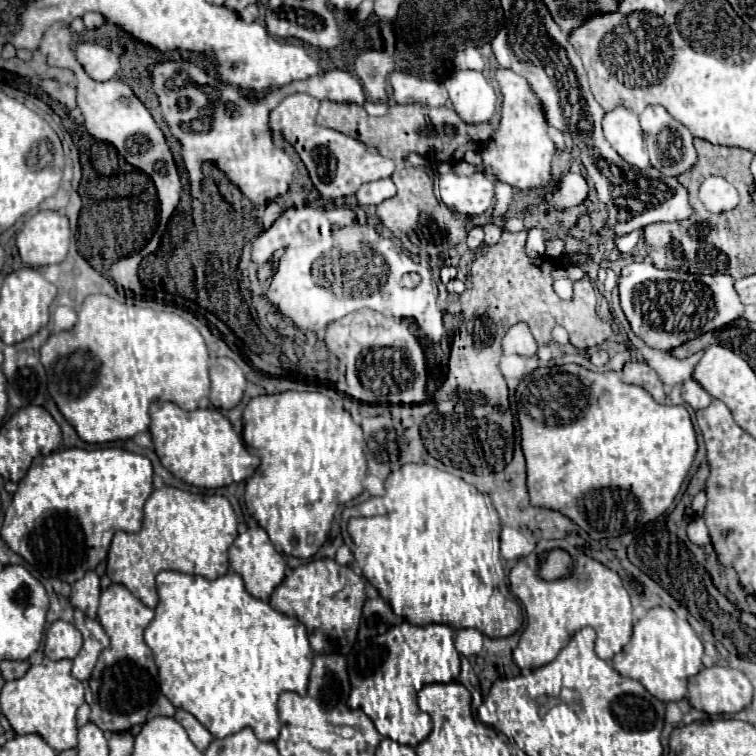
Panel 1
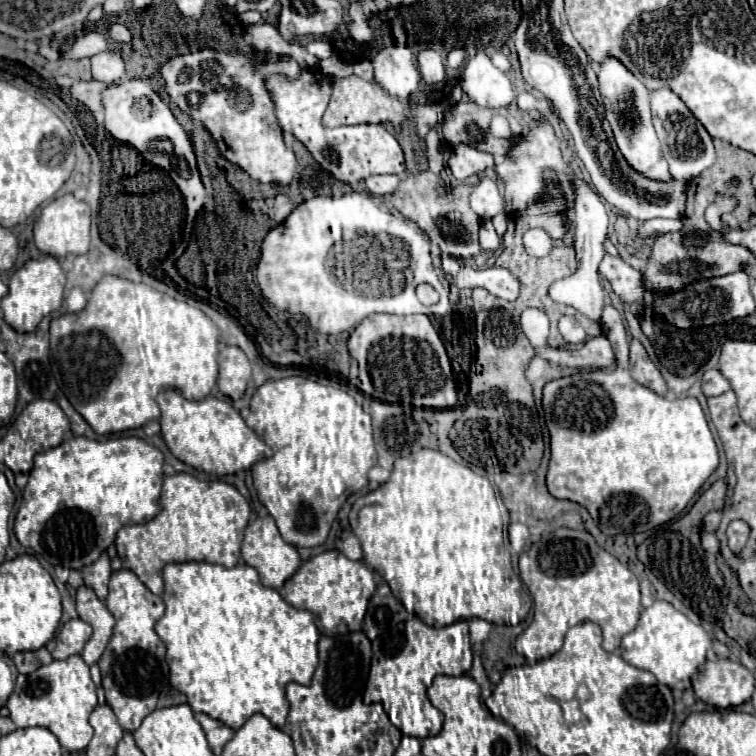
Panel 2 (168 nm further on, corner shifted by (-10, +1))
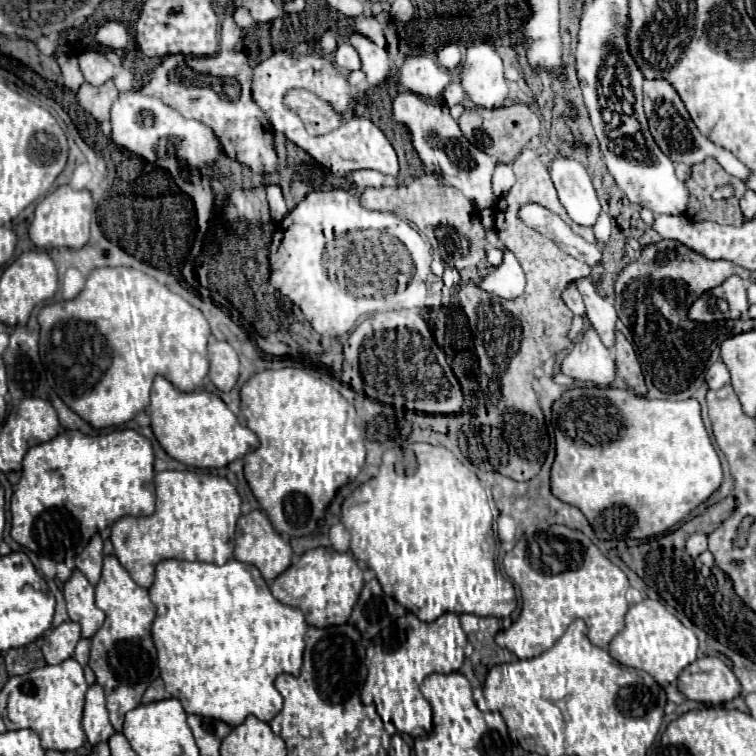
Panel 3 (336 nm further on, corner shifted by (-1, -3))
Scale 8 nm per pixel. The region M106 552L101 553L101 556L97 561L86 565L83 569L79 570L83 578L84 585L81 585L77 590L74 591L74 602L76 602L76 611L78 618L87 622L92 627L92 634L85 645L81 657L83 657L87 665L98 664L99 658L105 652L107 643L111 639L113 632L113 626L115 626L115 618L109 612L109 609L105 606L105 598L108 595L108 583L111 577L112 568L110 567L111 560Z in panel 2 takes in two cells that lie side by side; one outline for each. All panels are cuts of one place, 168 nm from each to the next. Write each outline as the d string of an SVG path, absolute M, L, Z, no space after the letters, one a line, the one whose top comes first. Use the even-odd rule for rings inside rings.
M106 552L101 553L97 561L79 570L85 583L84 585L91 587L95 591L96 597L99 597L100 600L105 600L108 595L108 583L112 572L109 558Z
M81 585L74 591L74 602L78 618L92 627L92 634L85 645L81 657L87 665L98 664L99 658L105 652L111 639L115 618L105 606L104 600L96 597L95 591L87 585Z

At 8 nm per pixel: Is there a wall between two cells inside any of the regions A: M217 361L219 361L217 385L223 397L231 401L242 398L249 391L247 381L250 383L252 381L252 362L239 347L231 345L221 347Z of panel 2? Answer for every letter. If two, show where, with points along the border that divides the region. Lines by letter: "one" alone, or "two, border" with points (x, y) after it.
A: one

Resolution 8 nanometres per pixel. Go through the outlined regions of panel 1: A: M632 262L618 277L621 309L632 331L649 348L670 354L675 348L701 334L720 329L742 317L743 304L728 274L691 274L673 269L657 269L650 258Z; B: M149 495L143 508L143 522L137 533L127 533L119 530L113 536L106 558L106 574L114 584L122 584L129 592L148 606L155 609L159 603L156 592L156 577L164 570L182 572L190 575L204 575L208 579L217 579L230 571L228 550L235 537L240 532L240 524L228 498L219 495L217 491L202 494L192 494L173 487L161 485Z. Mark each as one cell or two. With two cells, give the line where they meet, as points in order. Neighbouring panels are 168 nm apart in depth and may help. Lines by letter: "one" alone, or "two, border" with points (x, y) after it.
A: one
B: one

